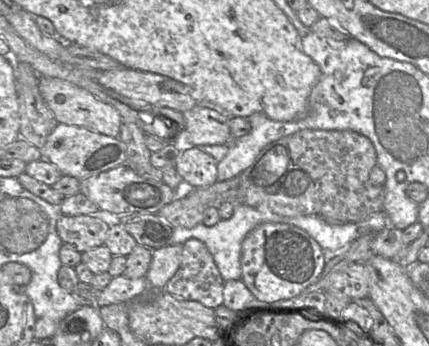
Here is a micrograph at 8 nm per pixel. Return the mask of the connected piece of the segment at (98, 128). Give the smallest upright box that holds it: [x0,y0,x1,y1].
[38,76,123,136]

